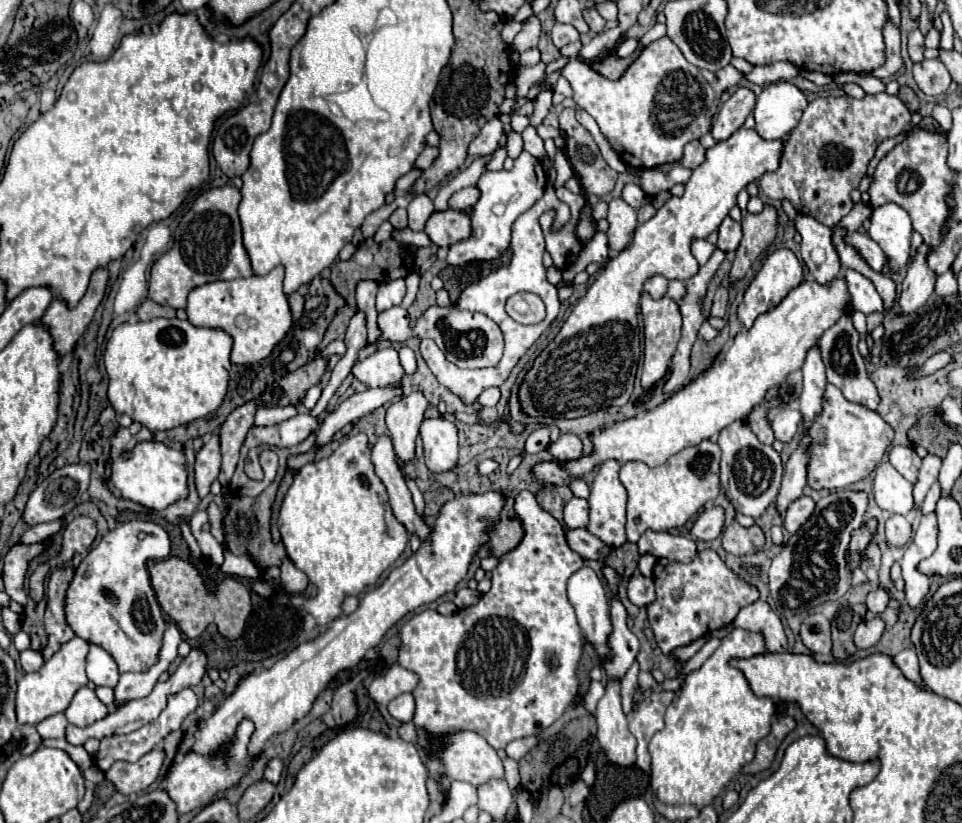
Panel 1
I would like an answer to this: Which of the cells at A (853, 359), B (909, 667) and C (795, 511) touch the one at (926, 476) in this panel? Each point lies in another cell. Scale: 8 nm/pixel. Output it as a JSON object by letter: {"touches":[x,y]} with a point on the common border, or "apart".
{"A":"apart","B":"apart","C":"apart"}

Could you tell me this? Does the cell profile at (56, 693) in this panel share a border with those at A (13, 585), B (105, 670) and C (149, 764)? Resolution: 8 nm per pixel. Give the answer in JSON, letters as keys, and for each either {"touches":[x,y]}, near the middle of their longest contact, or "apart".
{"A":"apart","B":{"touches":[85,663]},"C":"apart"}

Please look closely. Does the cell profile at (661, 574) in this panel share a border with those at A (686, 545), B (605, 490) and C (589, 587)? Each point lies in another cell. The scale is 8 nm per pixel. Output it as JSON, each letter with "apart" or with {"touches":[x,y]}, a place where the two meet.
{"A":{"touches":[677,560]},"B":"apart","C":"apart"}

